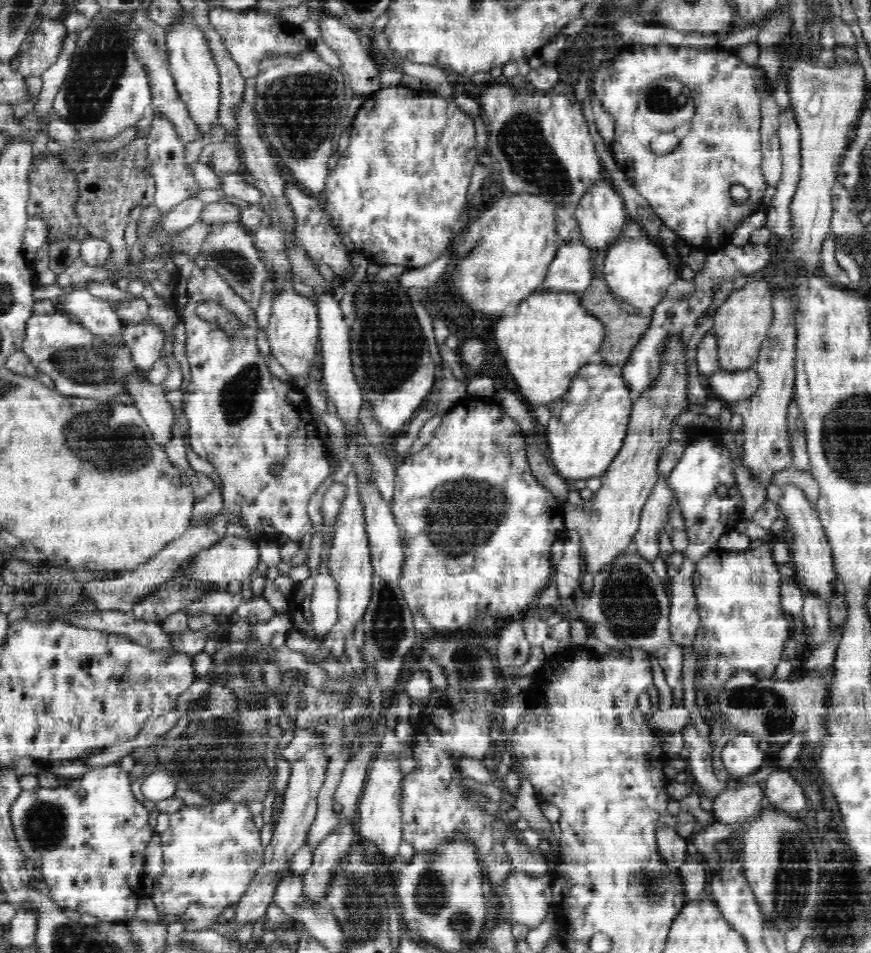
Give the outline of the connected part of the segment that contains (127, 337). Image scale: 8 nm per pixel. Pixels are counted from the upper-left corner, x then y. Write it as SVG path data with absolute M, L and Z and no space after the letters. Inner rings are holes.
M122 323L122 337L132 347L132 359L140 371L148 371L160 357L165 333L158 324Z

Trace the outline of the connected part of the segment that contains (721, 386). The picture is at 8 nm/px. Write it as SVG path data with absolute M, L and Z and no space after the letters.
M755 369L719 370L707 379L707 386L712 390L711 398L730 406L752 397L758 385L759 374Z

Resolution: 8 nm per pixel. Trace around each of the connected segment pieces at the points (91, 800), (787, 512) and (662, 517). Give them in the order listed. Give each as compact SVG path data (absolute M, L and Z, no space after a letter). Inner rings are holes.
M41 763L41 766L55 772L58 780L54 784L38 783L34 788L22 788L10 806L15 842L30 875L46 884L46 892L50 892L49 896L60 908L91 915L101 922L131 921L144 895L145 850L155 831L150 829L148 810L130 789L129 774L122 770L120 763L98 764L98 768L94 764L89 768L79 763L58 770L50 763Z
M769 484L769 498L773 498L779 506L782 516L792 525L793 541L789 543L796 566L796 578L802 579L802 586L807 592L815 592L824 601L830 600L833 591L833 580L836 578L836 566L833 564L829 539L825 535L824 525L821 524L816 503L810 503L801 489L793 484Z
M661 474L642 507L639 530L633 540L637 544L637 552L647 561L654 561L660 556L658 536L666 530L670 510L680 513L678 501L667 486L667 477Z

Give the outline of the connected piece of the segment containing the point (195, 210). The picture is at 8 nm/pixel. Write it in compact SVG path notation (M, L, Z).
M192 197L175 205L173 210L162 217L163 230L168 233L184 231L195 223L201 222L201 215L207 206L202 200Z

